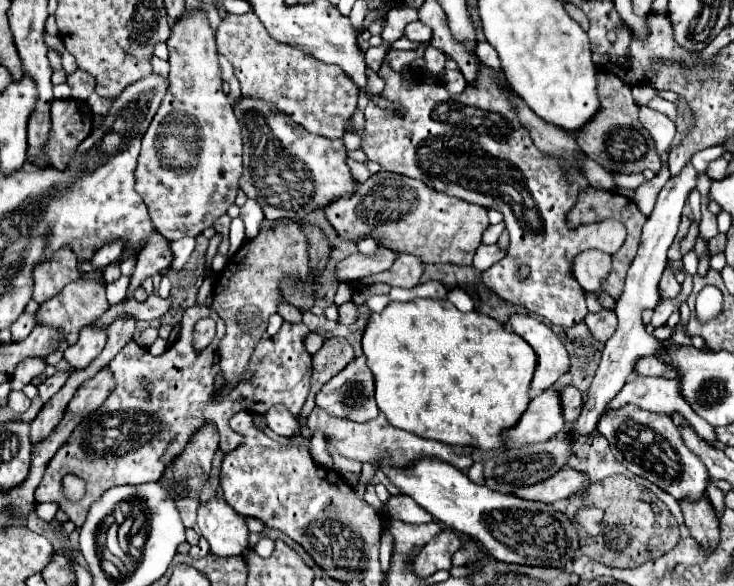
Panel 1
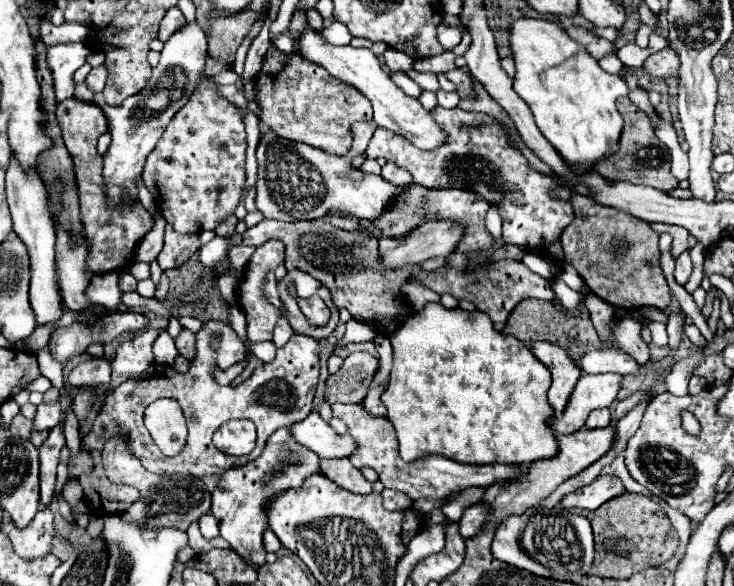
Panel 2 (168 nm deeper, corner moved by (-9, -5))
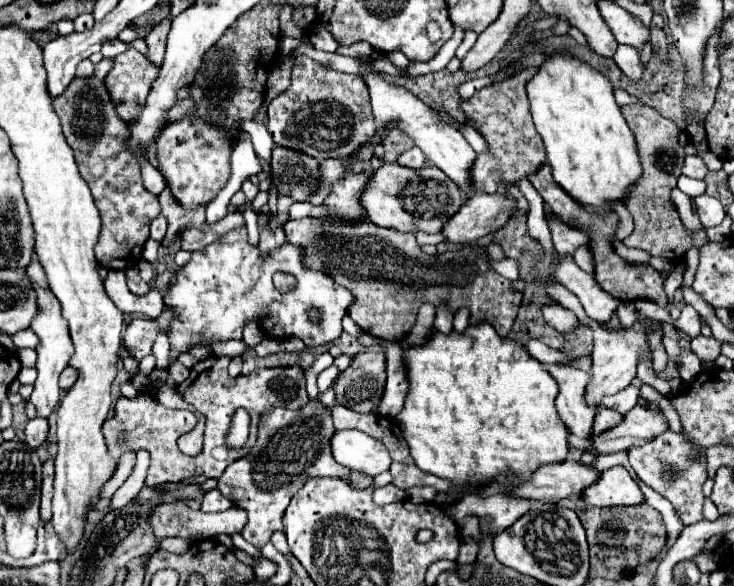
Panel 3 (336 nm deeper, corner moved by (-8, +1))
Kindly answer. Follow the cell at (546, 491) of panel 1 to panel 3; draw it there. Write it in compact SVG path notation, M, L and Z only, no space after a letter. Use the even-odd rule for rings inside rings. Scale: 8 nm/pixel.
M611 467L599 473L599 479L581 493L581 499L587 505L613 507L637 505L643 501L643 495L625 467Z

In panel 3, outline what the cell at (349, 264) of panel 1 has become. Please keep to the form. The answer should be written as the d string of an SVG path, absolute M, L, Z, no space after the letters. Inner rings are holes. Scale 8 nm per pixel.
M473 195L441 229L445 243L471 243L501 229L513 209L507 195Z

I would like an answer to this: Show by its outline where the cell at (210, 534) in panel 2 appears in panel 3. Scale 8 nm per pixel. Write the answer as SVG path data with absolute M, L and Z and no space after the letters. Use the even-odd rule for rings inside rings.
M217 489L205 493L205 497L201 499L201 511L205 511L205 513L227 511L227 509L231 509L231 505L233 505L233 503L231 503L229 499L225 499Z

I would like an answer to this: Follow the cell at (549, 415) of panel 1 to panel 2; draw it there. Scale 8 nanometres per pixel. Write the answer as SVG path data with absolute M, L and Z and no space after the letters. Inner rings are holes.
M602 373L602 375L582 375L568 407L562 415L550 419L550 427L554 427L554 435L574 433L584 427L590 411L610 407L616 401L616 395L622 387L622 375L618 373Z

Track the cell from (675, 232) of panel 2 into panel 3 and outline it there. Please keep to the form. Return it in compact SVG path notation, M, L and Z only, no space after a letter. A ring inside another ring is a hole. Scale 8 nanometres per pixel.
M623 105L621 113L625 121L629 121L629 127L635 135L637 153L643 167L639 181L633 185L633 189L629 189L629 195L625 197L625 207L633 215L635 229L629 237L623 239L623 243L627 247L643 249L653 257L665 257L669 261L679 263L691 245L701 247L707 243L705 231L699 231L693 237L689 237L679 219L679 213L675 209L669 211L671 205L669 193L677 185L677 177L681 175L681 167L685 161L685 145L681 139L681 129L647 105Z

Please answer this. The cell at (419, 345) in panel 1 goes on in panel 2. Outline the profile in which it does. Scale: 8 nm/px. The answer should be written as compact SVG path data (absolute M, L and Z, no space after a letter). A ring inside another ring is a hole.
M428 303L424 311L414 313L402 323L396 333L390 335L392 347L394 347L394 369L390 375L390 383L386 393L382 395L382 401L388 409L388 419L392 421L398 441L400 441L400 455L404 461L418 461L428 455L442 455L446 459L468 463L468 465L488 465L488 463L534 463L540 459L552 459L558 455L558 441L556 435L552 435L550 429L550 417L554 417L554 409L548 403L548 389L550 389L550 371L532 355L532 351L514 339L512 335L502 335L494 329L490 323L490 317L482 315L480 311L468 313L462 309L446 309L440 303Z

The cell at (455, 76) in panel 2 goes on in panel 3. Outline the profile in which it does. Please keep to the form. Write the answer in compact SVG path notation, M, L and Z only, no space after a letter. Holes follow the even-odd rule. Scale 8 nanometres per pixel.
M535 67L525 69L513 75L513 79L483 87L471 99L461 99L461 109L471 117L475 129L481 131L489 143L489 153L477 155L477 161L469 171L471 193L495 193L497 179L519 179L545 163L545 147L533 125L533 119L529 117L529 99L525 95L525 81L529 81L535 71Z

